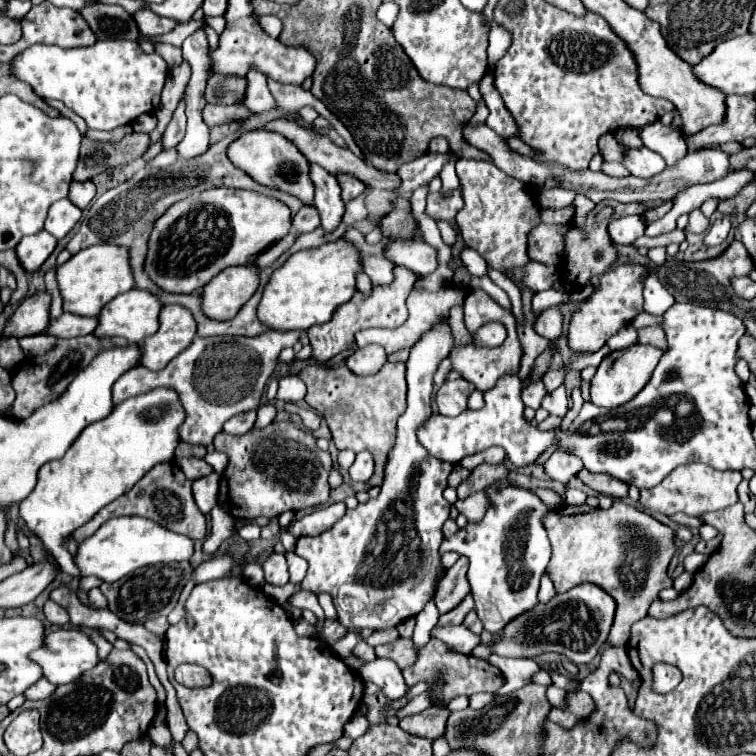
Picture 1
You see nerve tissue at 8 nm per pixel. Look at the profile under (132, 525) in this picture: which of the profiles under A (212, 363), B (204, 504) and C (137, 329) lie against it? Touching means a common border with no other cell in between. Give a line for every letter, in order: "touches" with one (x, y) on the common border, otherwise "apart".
A: apart
B: apart
C: apart

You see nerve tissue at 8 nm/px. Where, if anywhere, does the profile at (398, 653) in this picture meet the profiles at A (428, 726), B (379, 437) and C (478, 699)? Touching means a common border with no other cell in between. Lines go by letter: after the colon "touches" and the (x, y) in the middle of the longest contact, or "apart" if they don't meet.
A: apart
B: apart
C: apart

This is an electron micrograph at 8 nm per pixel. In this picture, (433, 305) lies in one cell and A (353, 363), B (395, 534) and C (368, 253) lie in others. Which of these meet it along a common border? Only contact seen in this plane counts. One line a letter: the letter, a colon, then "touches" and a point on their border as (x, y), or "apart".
A: touches (374, 343)
B: touches (427, 330)
C: apart

